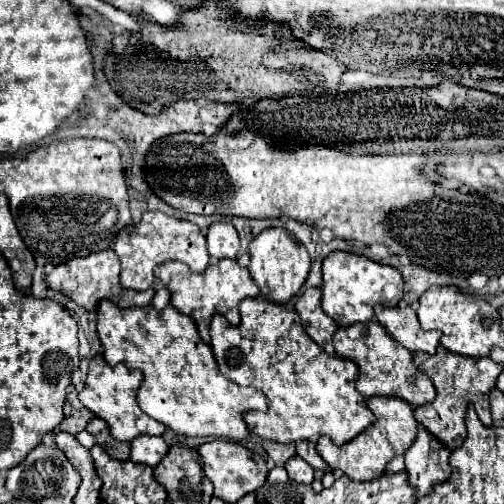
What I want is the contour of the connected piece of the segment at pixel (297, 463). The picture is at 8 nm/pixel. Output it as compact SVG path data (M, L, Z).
M291 457L287 463L285 463L285 469L289 473L289 477L297 483L311 483L313 481L313 467L309 467L309 463L301 461L299 457Z

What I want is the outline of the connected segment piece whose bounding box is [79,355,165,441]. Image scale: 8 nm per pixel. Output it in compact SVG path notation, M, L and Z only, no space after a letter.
M103 355L93 357L93 361L89 363L89 373L85 379L85 387L79 393L79 401L93 411L97 417L105 419L111 435L115 439L121 441L133 441L139 435L163 435L165 425L155 421L153 417L149 417L147 413L141 411L141 407L137 405L137 389L143 381L143 373L141 371L131 371L125 365L107 365Z

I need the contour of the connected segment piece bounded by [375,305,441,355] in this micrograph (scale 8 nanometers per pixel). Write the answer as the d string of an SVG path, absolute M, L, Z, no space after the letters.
M375 307L375 319L387 329L387 333L399 341L403 347L407 347L411 353L425 351L433 355L439 347L441 331L425 331L419 325L417 313L411 307L399 309L399 307Z

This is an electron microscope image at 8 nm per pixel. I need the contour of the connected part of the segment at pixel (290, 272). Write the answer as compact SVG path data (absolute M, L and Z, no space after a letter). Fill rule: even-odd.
M275 227L275 229L261 231L249 243L249 255L251 255L251 263L249 263L251 277L259 285L261 295L269 301L287 303L293 295L297 295L297 291L301 289L301 285L309 275L309 267L311 267L309 253L305 245L295 241L287 229Z

